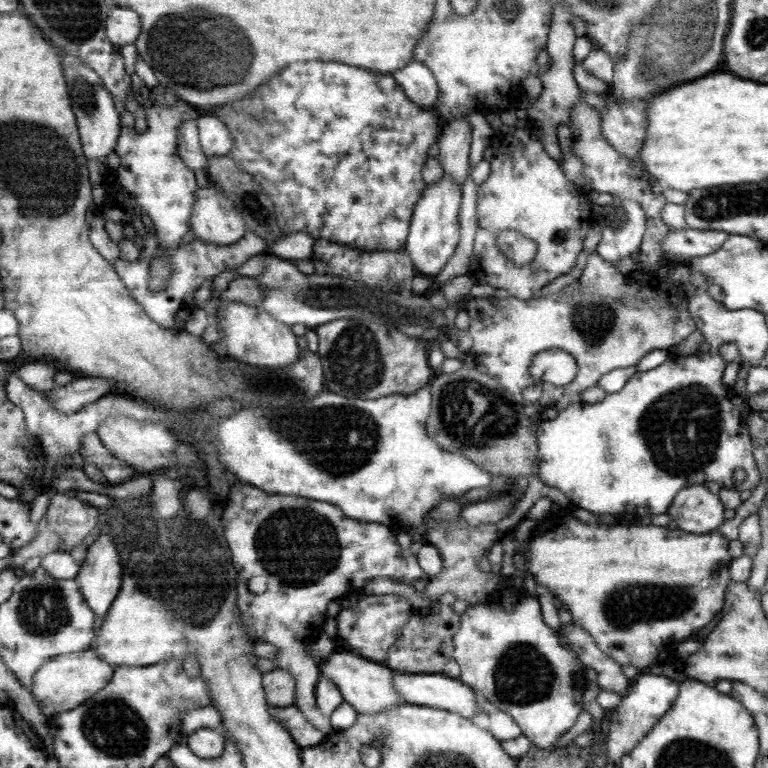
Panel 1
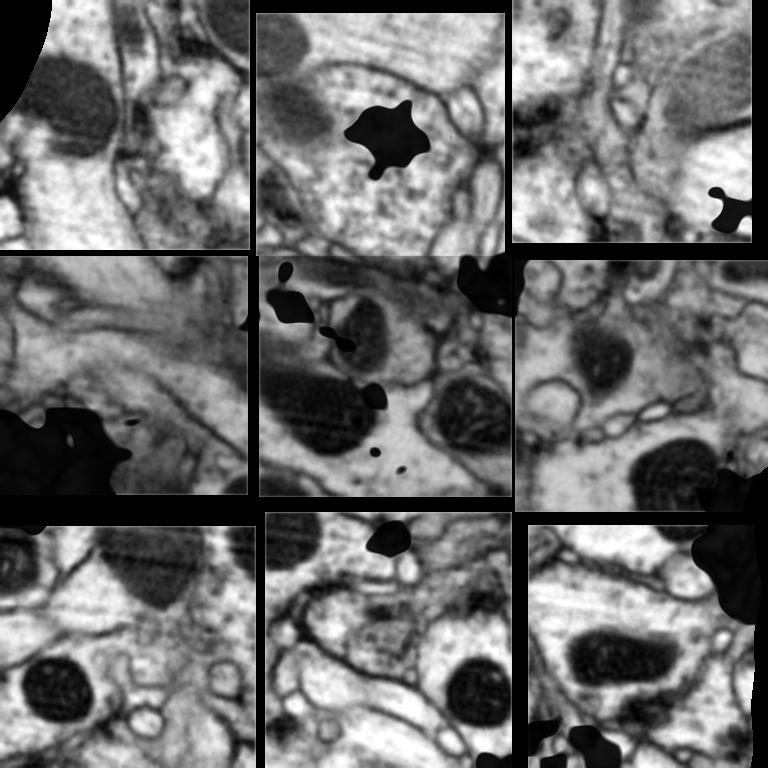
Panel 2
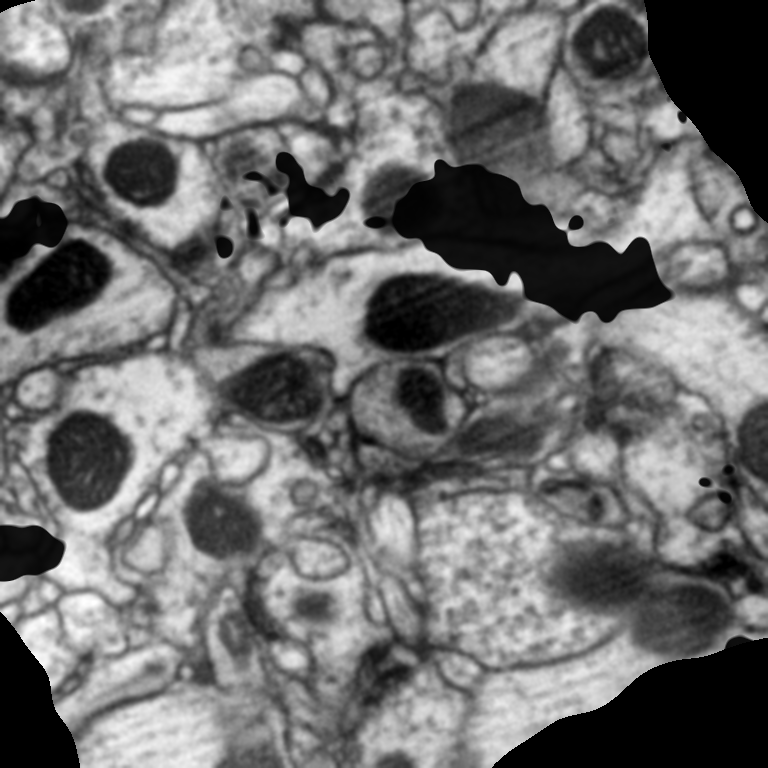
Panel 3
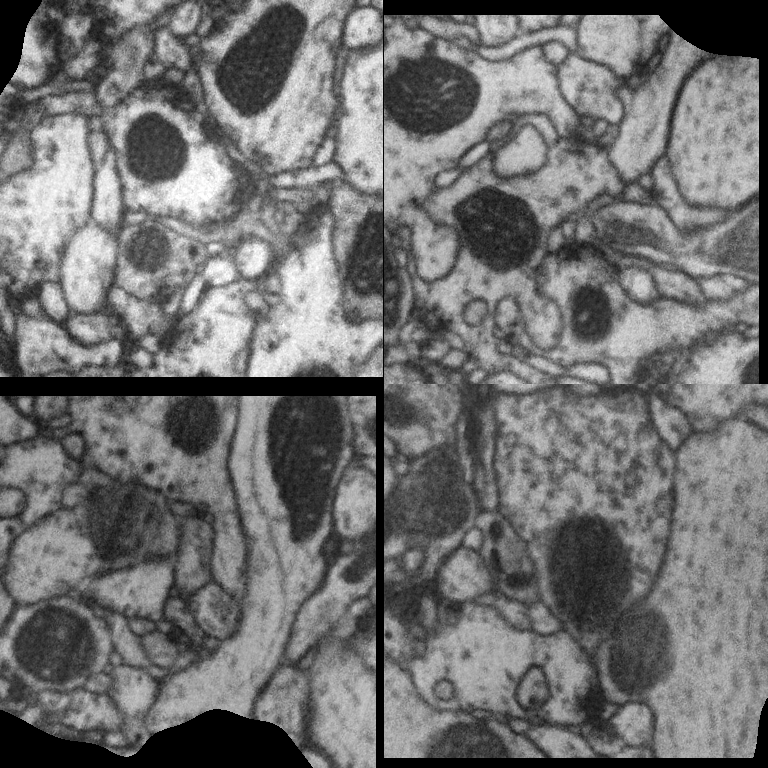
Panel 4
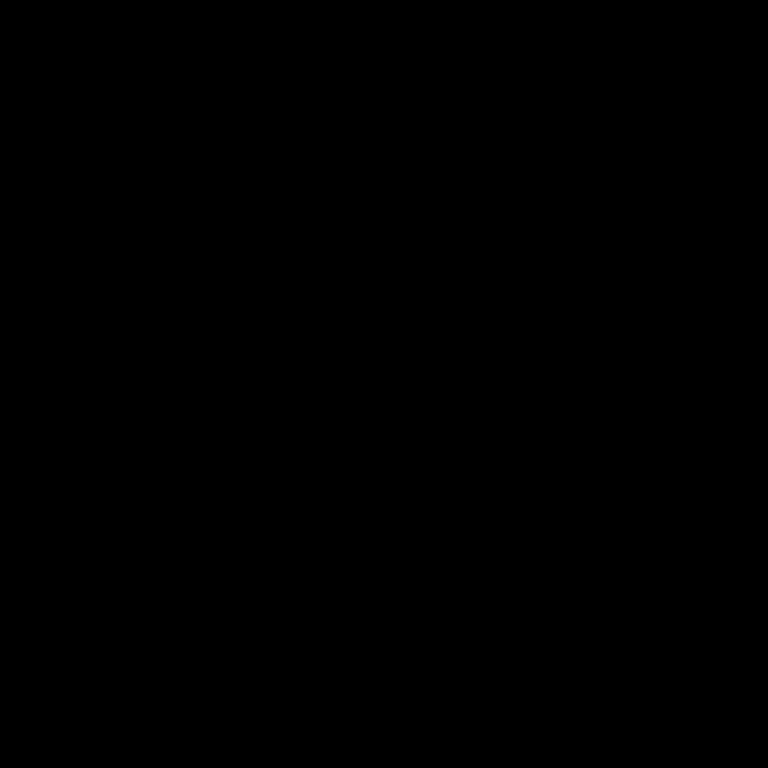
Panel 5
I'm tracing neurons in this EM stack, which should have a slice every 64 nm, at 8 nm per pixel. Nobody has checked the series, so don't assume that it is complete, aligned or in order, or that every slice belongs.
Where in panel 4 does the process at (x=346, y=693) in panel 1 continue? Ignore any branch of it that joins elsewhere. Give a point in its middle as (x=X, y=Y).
(x=86, y=267)

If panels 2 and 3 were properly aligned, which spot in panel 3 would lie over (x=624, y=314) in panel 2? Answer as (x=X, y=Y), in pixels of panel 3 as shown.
(x=225, y=574)

